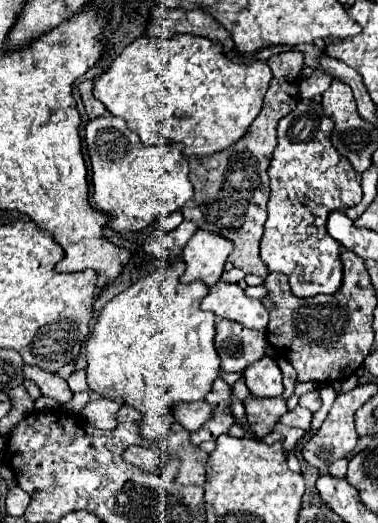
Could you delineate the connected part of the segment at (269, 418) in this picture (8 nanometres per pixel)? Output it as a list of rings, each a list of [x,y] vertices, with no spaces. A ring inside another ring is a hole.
[[[249,394],[243,400],[243,406],[245,406],[247,424],[257,438],[267,436],[273,430],[273,426],[279,422],[279,418],[287,412],[287,404],[285,404],[283,396],[255,398]]]

